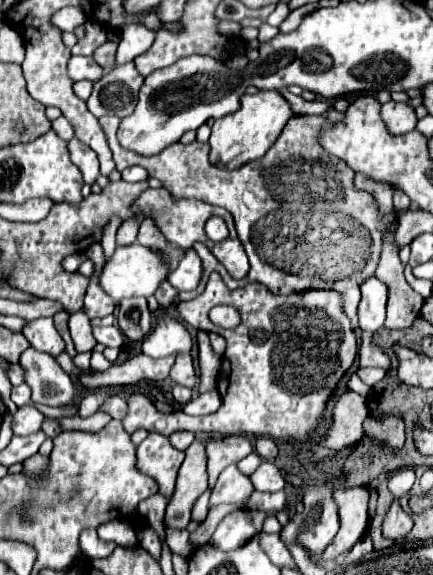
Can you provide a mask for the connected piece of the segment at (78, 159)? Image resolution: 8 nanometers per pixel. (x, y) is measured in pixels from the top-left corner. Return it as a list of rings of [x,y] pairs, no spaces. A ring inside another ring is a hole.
[[[72,138],[68,142],[68,154],[70,154],[70,160],[80,168],[80,172],[84,176],[84,182],[94,184],[96,176],[100,174],[96,152],[90,146],[82,144],[78,138]]]

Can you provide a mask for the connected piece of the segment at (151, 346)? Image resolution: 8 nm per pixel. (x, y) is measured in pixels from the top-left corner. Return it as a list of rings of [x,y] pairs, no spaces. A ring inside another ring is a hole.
[[[160,314],[156,326],[142,342],[142,352],[152,358],[164,358],[170,354],[186,354],[192,350],[190,332],[182,322]]]

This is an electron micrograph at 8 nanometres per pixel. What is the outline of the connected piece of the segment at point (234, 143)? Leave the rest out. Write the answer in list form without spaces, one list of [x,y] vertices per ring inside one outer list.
[[[260,90],[258,94],[244,94],[240,98],[240,110],[222,120],[216,120],[212,126],[210,144],[210,164],[224,170],[240,168],[250,160],[256,160],[266,154],[266,150],[280,136],[286,122],[294,116],[288,102],[276,90]]]

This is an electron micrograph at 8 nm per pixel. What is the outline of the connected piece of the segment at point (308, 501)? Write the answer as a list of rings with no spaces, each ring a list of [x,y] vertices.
[[[336,480],[334,482],[324,482],[324,484],[316,484],[316,482],[308,482],[304,484],[304,512],[296,514],[290,518],[288,524],[282,526],[280,530],[280,540],[284,544],[302,544],[302,548],[308,548],[310,556],[312,554],[320,554],[336,536],[338,532],[338,510],[336,504],[332,500],[332,490],[336,488]]]

